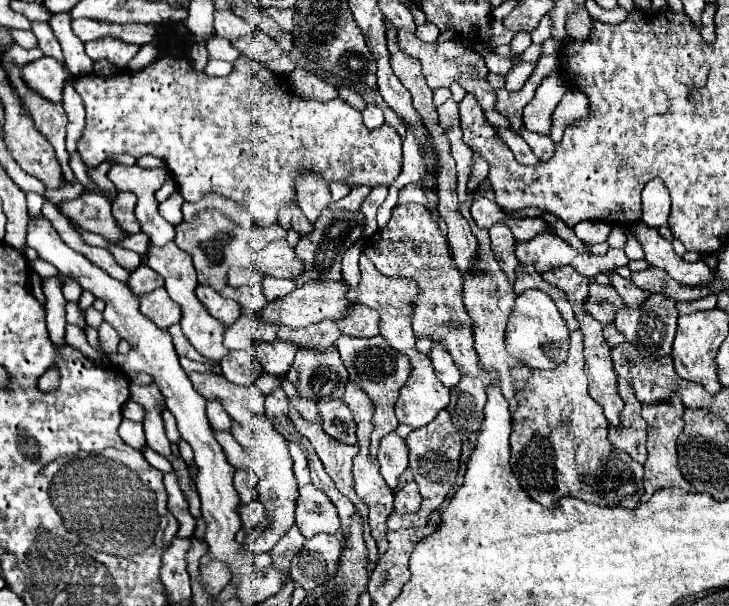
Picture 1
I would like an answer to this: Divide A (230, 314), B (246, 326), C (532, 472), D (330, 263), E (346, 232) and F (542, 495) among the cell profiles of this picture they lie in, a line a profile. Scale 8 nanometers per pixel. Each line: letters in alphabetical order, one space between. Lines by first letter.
A
B
C F
D E

